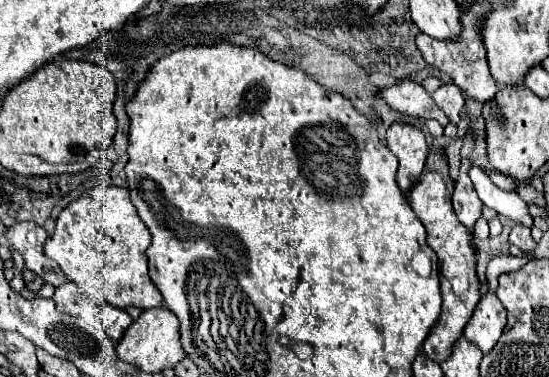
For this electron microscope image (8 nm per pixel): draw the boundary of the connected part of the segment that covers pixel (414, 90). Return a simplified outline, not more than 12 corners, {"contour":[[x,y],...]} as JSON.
{"contour":[[413,79],[379,91],[395,111],[449,123],[431,95]]}

